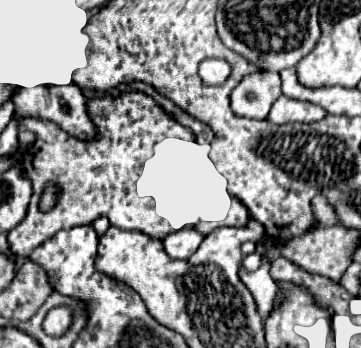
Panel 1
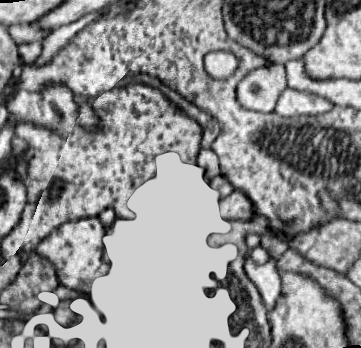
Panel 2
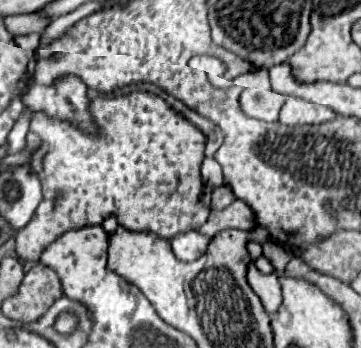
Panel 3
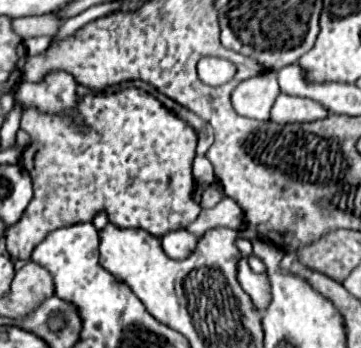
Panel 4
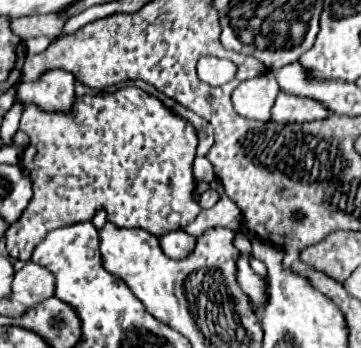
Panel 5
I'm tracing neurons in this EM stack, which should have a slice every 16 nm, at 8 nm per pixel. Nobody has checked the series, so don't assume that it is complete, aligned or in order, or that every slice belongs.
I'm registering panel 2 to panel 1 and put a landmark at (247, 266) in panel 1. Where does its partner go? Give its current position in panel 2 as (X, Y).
(253, 259)

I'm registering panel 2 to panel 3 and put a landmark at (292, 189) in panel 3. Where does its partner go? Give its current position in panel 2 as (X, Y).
(289, 180)

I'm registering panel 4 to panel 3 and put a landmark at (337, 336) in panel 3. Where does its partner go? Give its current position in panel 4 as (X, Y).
(328, 334)

